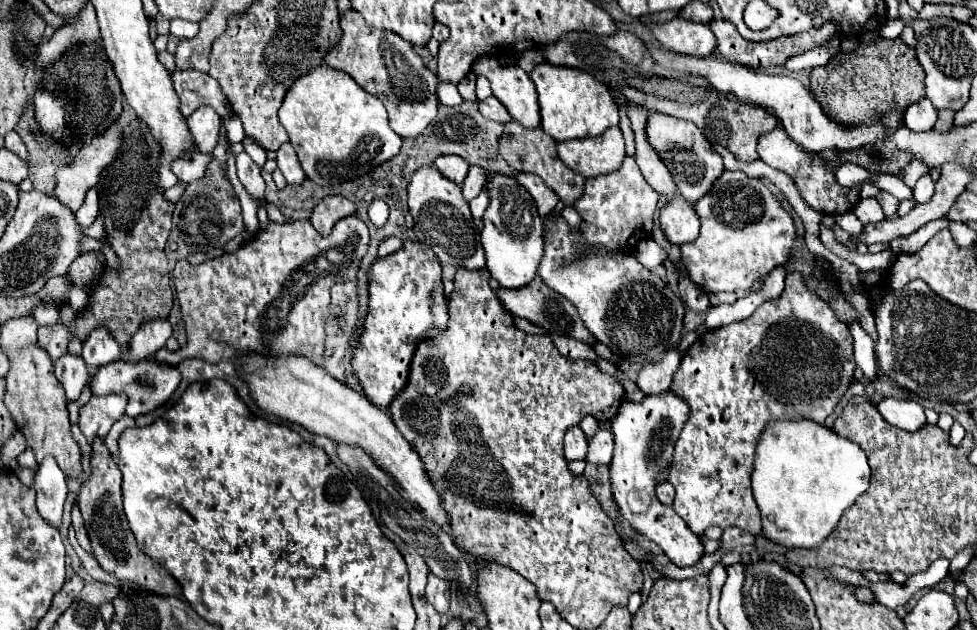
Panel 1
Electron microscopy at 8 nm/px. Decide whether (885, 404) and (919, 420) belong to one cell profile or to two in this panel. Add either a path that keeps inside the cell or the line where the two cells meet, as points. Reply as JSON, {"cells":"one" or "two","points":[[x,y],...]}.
{"cells":"one","points":[[902,415]]}

